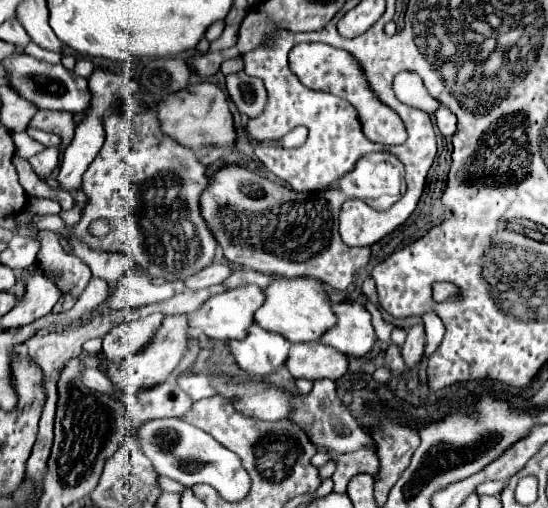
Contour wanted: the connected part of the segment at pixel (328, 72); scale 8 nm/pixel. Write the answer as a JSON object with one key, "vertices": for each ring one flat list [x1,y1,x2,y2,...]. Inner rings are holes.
{"vertices":[[301,42,301,44,293,46,293,50,289,54,289,66,291,66,293,74,305,86,309,86,313,90,331,92,351,103,357,110,363,133,371,142,393,146,393,144,403,144,407,140,403,120,391,108,387,108,387,104,383,104,379,100,379,96,371,90,367,76,363,74,363,66,359,66,359,62,355,62,355,58,351,58,351,54,347,54,347,50,339,50,339,48,333,48,327,44]]}

